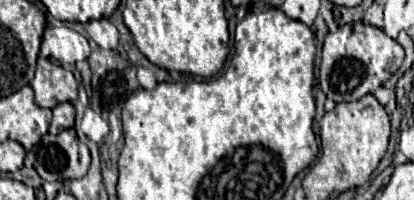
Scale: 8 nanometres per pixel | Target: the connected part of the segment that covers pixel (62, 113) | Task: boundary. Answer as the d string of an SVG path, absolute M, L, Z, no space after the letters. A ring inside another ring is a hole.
M71 102L57 104L53 108L53 120L51 120L51 126L49 126L49 134L67 130L67 128L73 126L73 122L75 122L75 108L73 108L73 104Z

